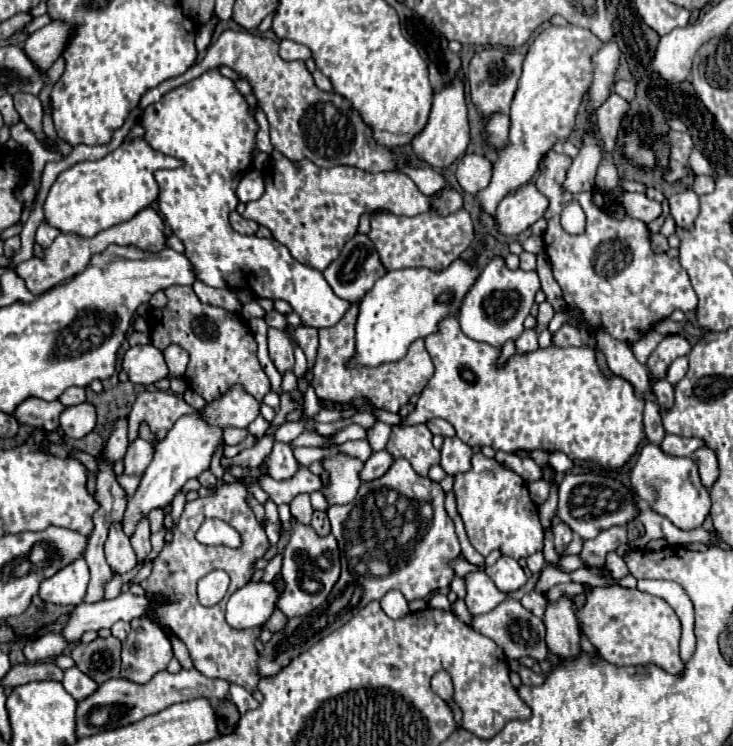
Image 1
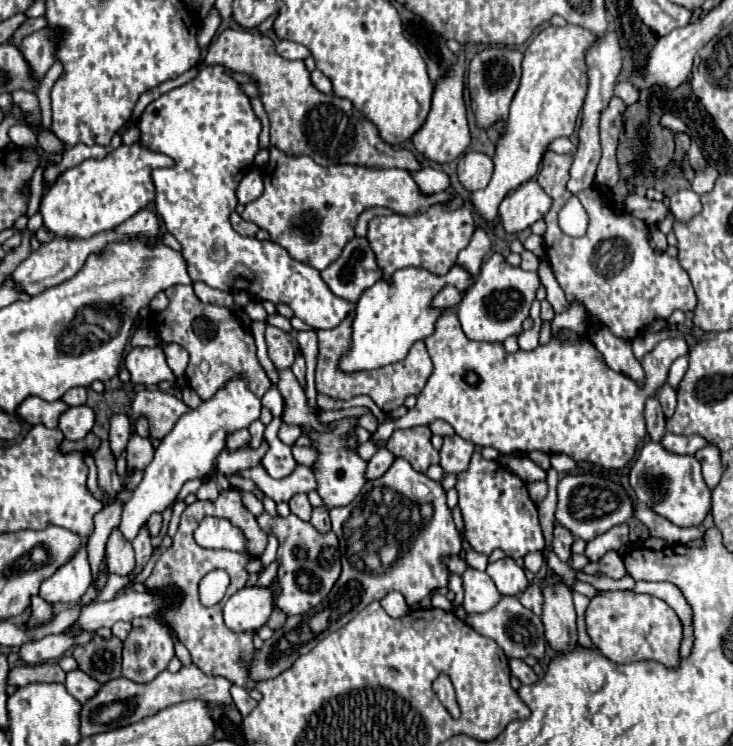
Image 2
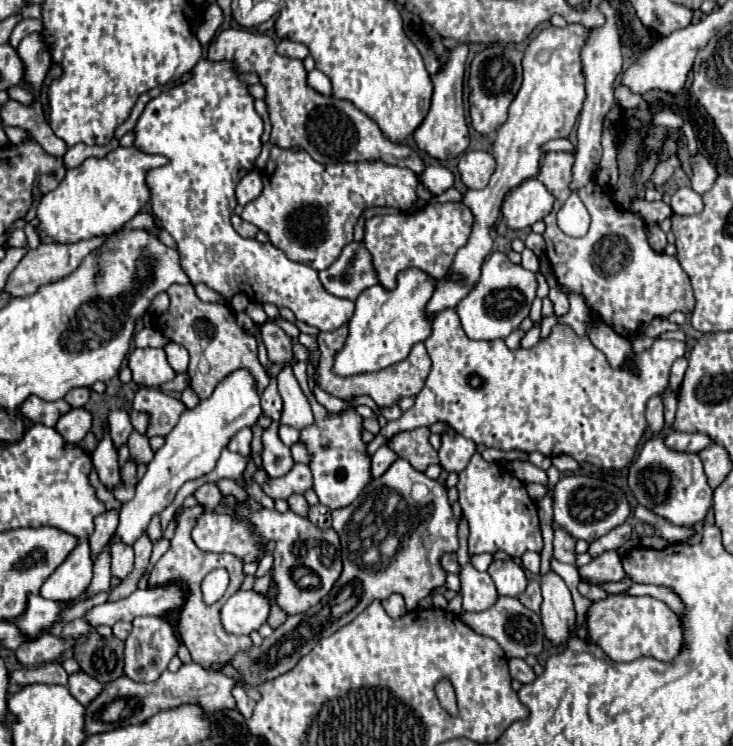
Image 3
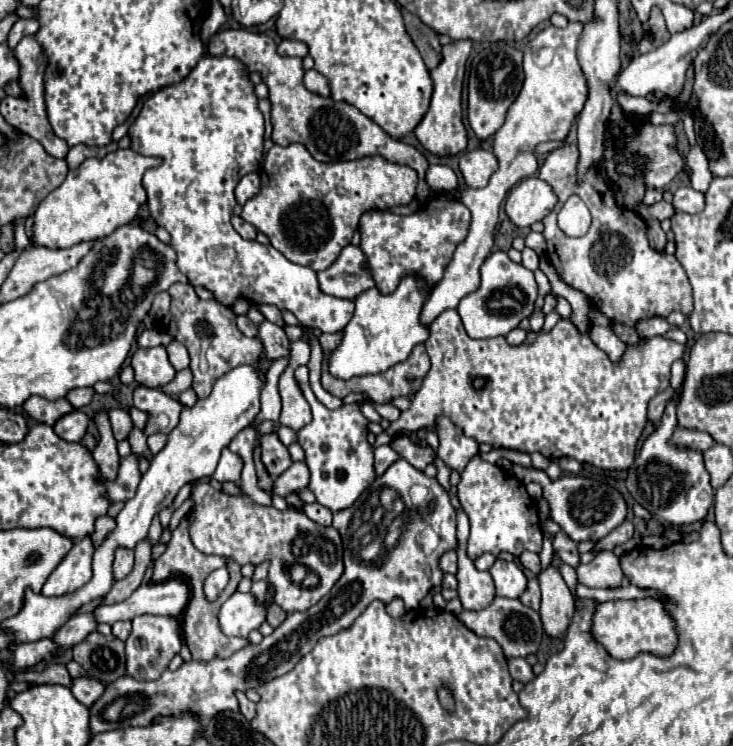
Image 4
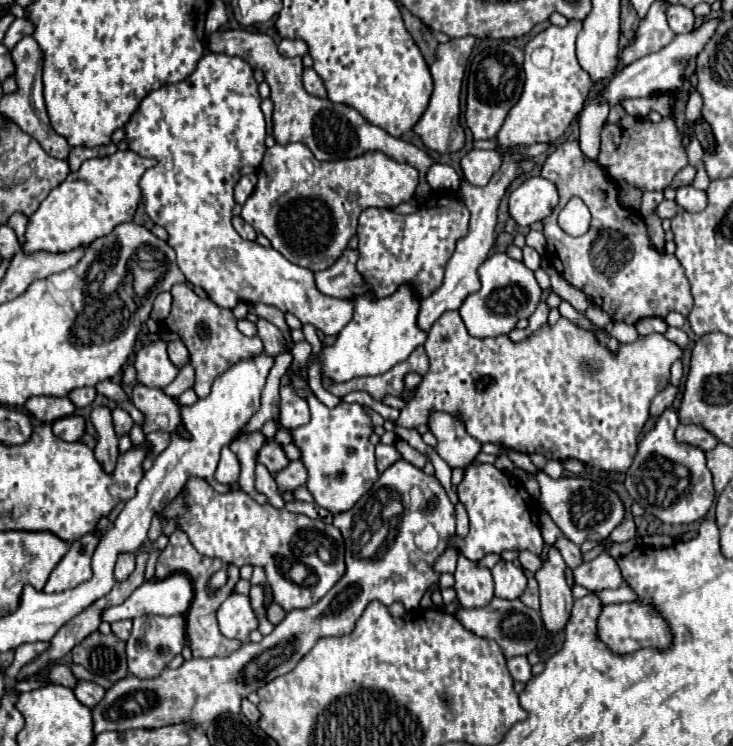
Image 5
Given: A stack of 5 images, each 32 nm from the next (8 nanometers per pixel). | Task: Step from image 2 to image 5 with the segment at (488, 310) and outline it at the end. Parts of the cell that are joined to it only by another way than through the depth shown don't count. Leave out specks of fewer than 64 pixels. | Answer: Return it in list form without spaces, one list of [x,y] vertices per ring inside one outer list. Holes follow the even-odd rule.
[[[496,252],[490,258],[486,258],[486,262],[478,268],[478,276],[482,288],[468,296],[468,300],[464,300],[464,304],[458,310],[470,336],[490,338],[508,334],[512,328],[516,328],[518,320],[530,318],[530,314],[536,310],[542,290],[534,278],[534,272],[528,270],[522,262],[512,260],[504,252]]]

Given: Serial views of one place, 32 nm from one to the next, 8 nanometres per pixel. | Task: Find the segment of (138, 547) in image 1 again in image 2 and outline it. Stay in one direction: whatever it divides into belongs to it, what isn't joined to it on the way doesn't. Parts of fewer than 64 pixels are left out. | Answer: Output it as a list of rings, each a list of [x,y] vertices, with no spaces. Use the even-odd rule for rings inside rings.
[[[144,524],[144,528],[140,528],[136,540],[132,540],[132,546],[134,546],[134,552],[136,552],[136,568],[134,568],[136,574],[138,574],[138,572],[144,568],[144,564],[150,560],[152,550],[154,550],[152,544],[150,544],[150,532],[148,532],[146,528],[148,528],[148,526]]]

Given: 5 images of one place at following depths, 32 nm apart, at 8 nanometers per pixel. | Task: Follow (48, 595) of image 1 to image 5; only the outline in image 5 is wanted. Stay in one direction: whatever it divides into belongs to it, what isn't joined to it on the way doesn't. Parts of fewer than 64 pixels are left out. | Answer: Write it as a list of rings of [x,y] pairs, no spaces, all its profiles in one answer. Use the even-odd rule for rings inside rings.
[[[86,534],[70,544],[68,554],[58,562],[52,570],[44,592],[64,592],[68,588],[76,588],[90,578],[90,558],[98,546],[94,534]]]

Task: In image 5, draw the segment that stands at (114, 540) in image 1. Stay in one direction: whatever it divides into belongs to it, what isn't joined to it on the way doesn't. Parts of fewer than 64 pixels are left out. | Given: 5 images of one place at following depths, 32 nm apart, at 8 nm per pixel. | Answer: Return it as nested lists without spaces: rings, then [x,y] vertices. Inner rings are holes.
[[[124,552],[124,556],[118,556],[116,568],[114,568],[114,578],[116,580],[126,580],[134,570],[134,554]]]

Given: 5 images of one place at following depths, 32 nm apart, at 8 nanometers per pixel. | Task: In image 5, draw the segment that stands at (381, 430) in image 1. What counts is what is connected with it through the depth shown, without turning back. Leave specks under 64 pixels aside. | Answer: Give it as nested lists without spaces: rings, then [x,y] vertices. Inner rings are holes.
[[[456,310],[452,312],[444,312],[444,316],[440,316],[440,320],[436,320],[436,324],[432,324],[430,332],[428,332],[428,340],[424,342],[426,354],[430,358],[430,370],[426,372],[424,380],[420,382],[420,388],[416,390],[416,396],[412,398],[412,404],[408,404],[402,412],[400,418],[396,420],[396,426],[404,426],[404,428],[420,428],[426,426],[430,422],[432,412],[448,412],[448,414],[456,414],[460,418],[460,422],[464,424],[466,432],[476,438],[478,442],[492,442],[498,446],[504,446],[508,450],[518,450],[518,452],[540,452],[544,458],[552,458],[552,460],[566,460],[566,458],[576,458],[584,464],[596,466],[600,470],[606,472],[626,472],[632,466],[632,456],[636,454],[636,444],[640,438],[640,432],[648,420],[648,406],[652,402],[652,398],[662,392],[668,384],[668,372],[674,360],[682,358],[682,348],[670,340],[666,340],[662,334],[650,334],[650,336],[640,336],[634,344],[622,344],[620,354],[612,356],[604,346],[600,346],[594,338],[594,334],[590,330],[582,330],[580,326],[572,324],[566,318],[560,318],[554,326],[542,326],[538,332],[534,332],[530,338],[522,340],[522,342],[510,342],[508,336],[496,336],[496,338],[472,338],[460,318],[460,314]]]

